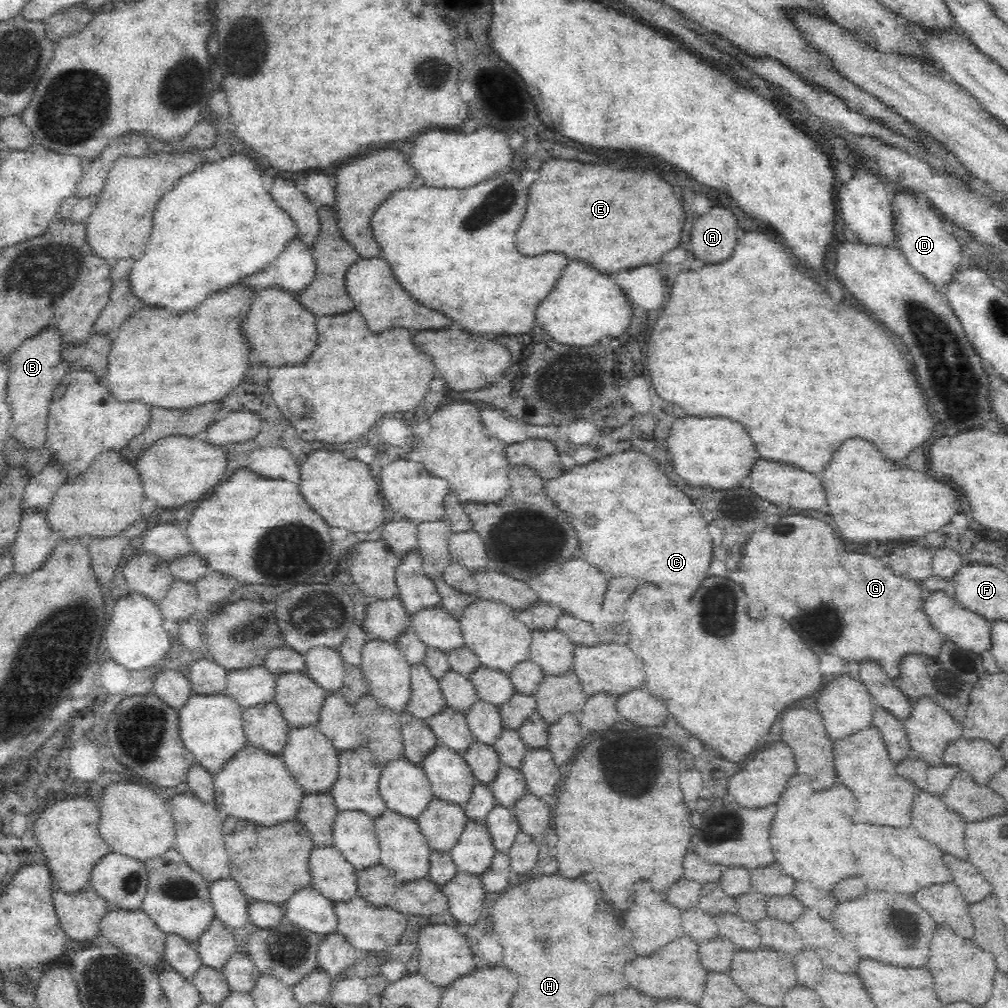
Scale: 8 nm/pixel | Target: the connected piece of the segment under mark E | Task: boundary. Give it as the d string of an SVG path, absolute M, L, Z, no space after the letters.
M548 160L542 162L537 170L538 178L528 188L524 218L515 232L514 246L522 256L560 252L566 254L566 258L584 262L603 276L612 276L640 264L652 265L654 262L657 265L660 256L678 244L678 232L684 222L680 200L654 172L636 174L602 166L578 166L570 160Z

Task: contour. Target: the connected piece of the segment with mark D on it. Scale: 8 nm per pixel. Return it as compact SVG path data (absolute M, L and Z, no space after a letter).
M892 193L893 213L896 229L900 236L900 252L908 264L922 279L930 283L934 290L948 294L950 286L957 279L957 274L966 269L964 246L954 236L948 235L942 228L940 214L930 209L925 199L916 193Z

